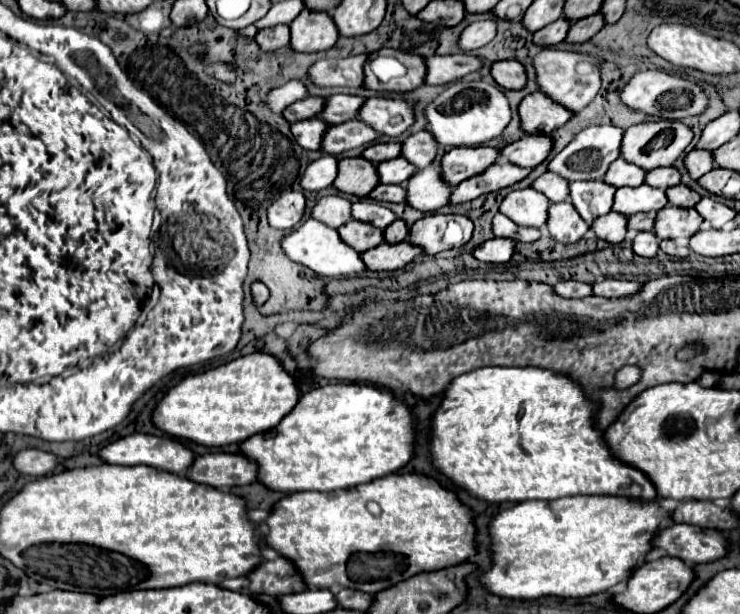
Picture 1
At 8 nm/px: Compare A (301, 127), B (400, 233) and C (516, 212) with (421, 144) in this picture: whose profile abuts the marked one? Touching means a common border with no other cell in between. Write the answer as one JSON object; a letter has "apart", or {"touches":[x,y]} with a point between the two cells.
{"A":"apart","B":"apart","C":"apart"}

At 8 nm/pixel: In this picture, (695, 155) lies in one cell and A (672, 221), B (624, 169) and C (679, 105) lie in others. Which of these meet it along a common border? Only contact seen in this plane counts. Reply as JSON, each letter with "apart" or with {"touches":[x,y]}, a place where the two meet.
{"A":"apart","B":"apart","C":"apart"}

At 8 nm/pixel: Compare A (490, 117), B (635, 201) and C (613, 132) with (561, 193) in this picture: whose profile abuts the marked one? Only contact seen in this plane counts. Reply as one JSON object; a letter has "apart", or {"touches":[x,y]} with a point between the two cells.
{"A":"apart","B":"apart","C":{"touches":[559,174]}}

